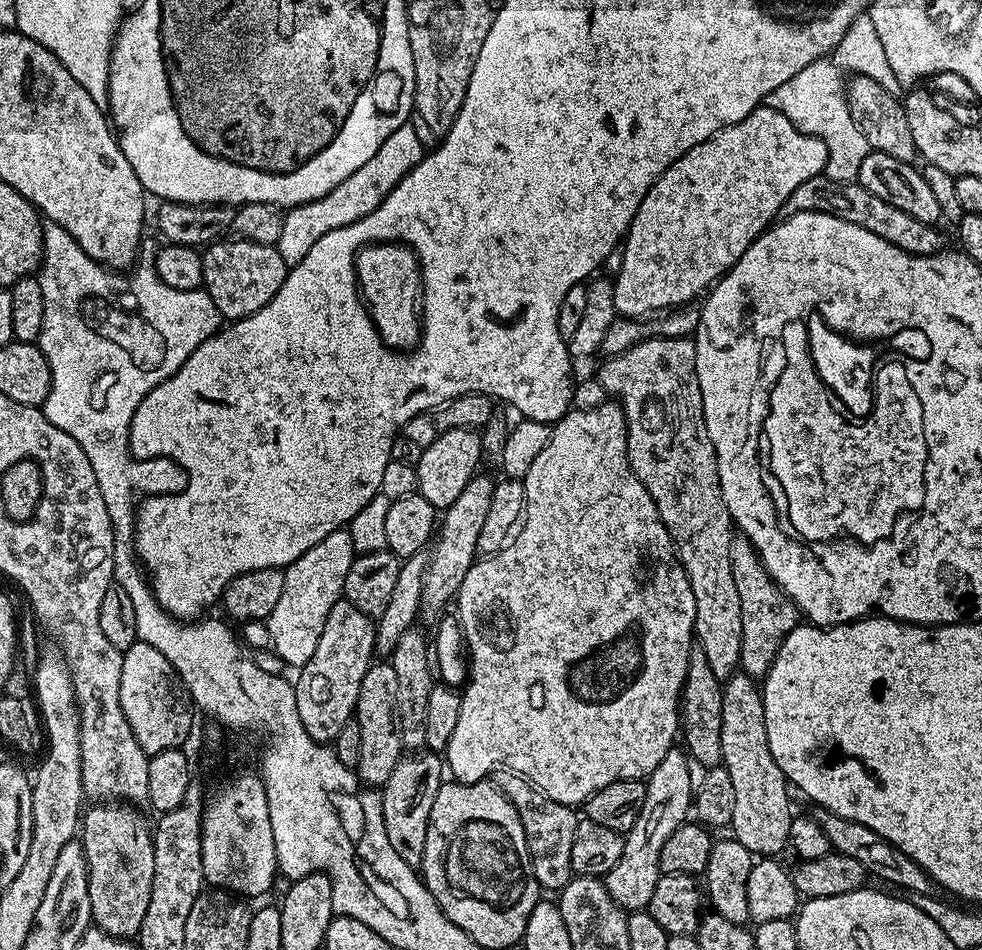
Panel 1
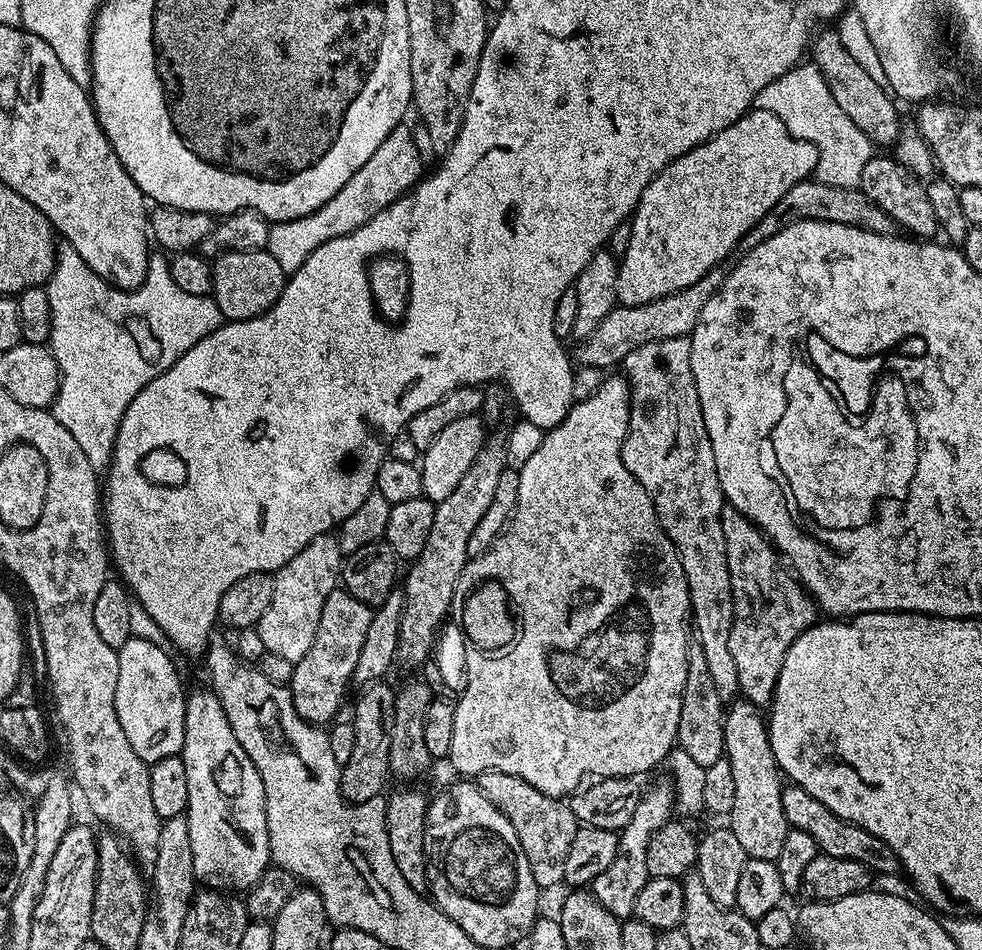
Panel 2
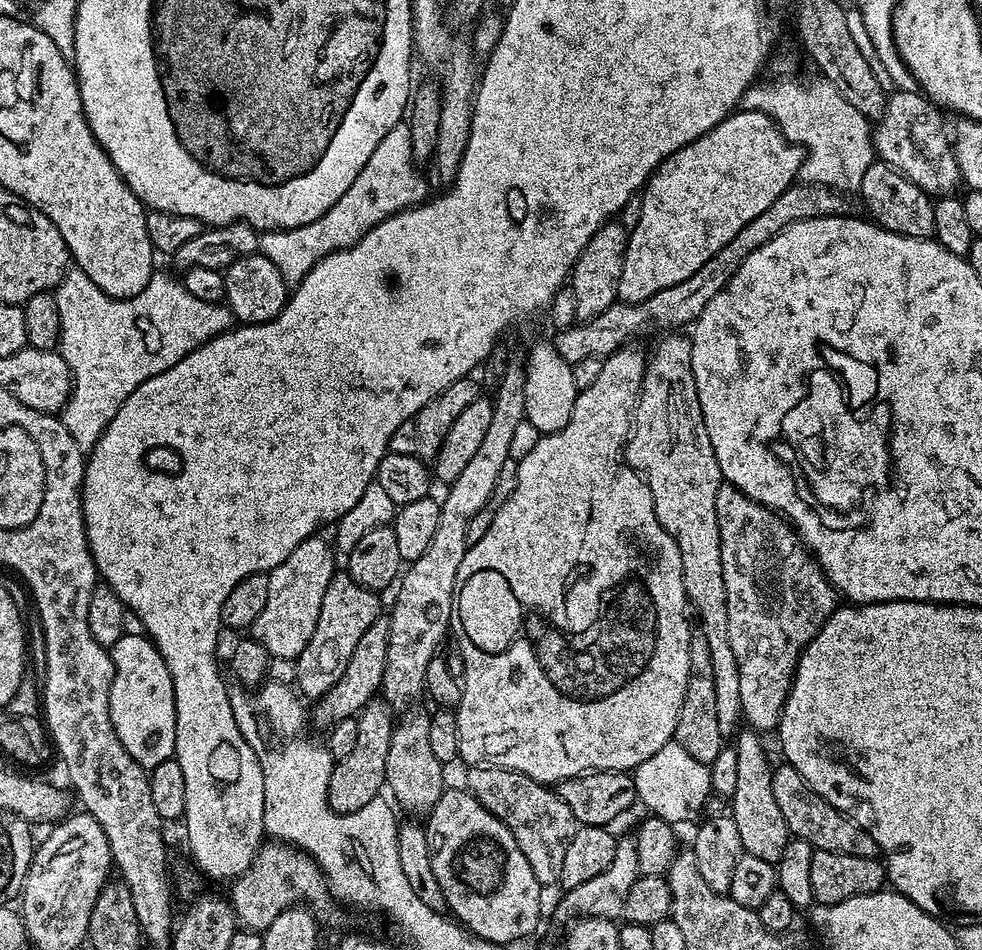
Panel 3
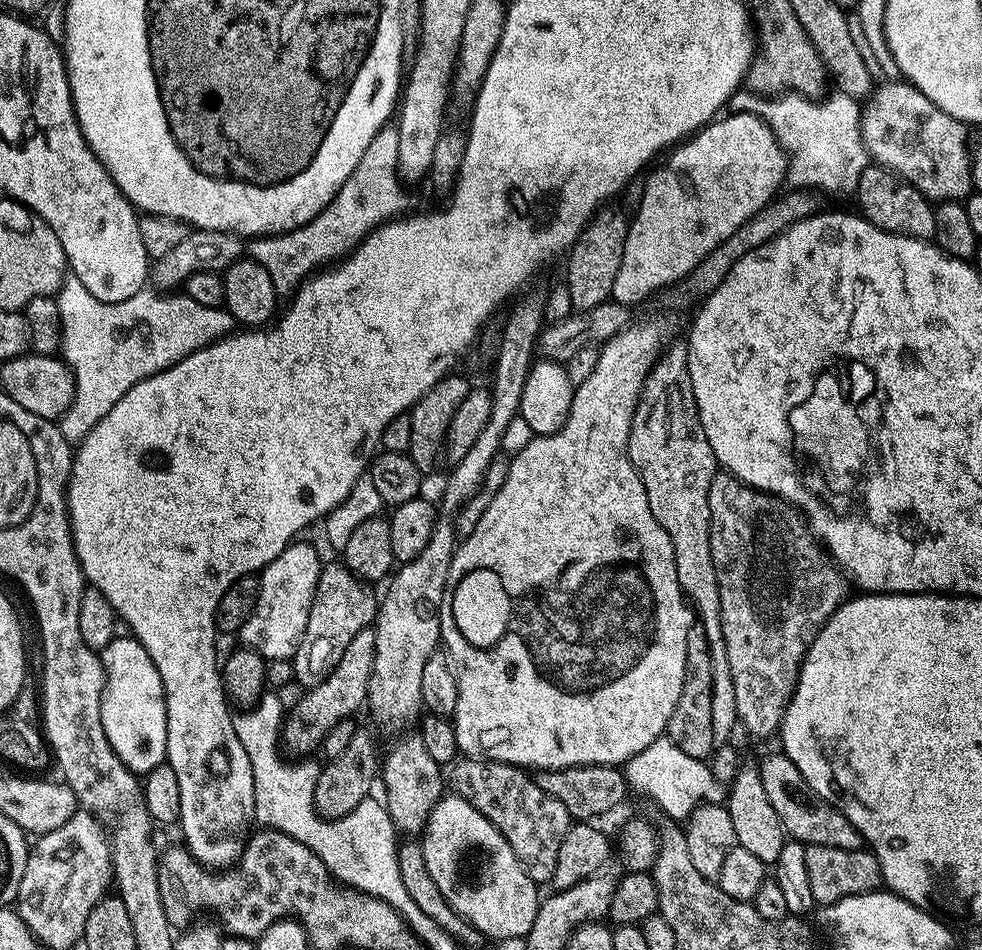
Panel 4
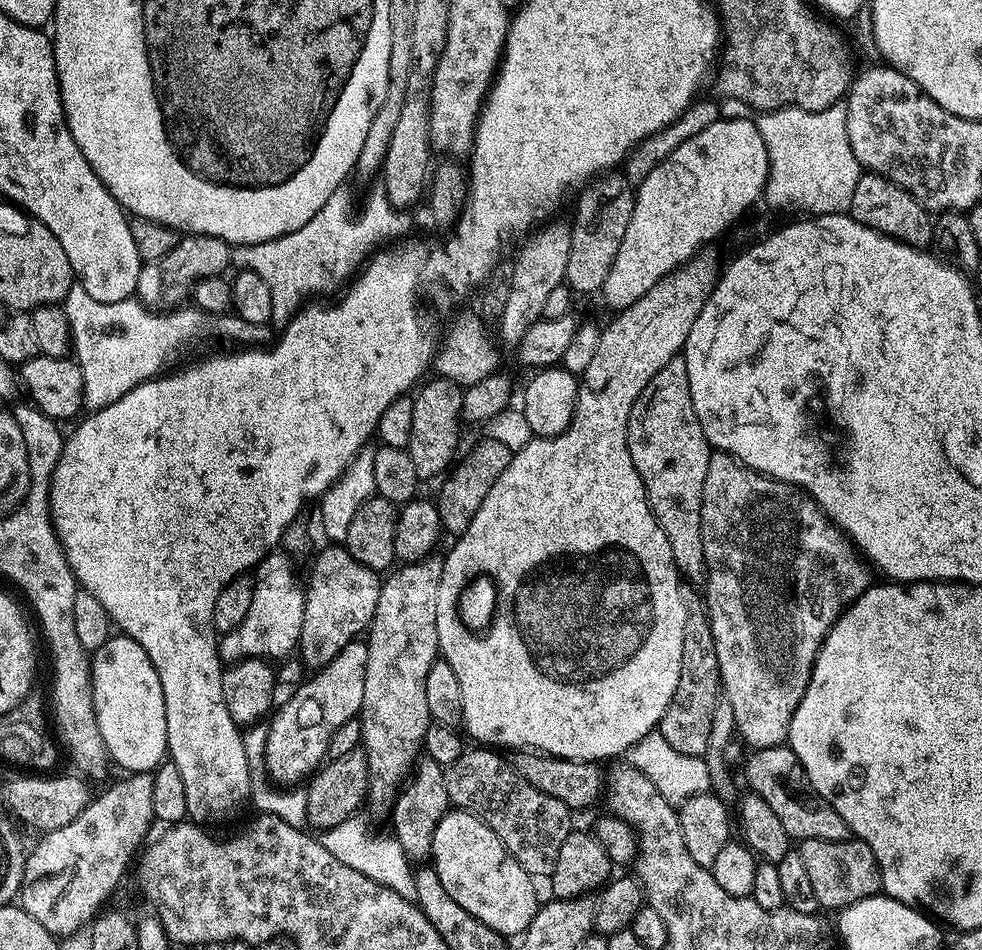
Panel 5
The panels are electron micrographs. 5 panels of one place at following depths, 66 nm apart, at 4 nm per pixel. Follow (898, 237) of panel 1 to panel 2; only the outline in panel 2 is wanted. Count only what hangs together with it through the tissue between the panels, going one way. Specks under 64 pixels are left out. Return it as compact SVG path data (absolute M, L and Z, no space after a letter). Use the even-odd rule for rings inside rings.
M809 178L798 182L798 186L790 186L790 190L786 190L786 194L782 194L782 198L778 198L778 202L774 202L770 211L741 238L739 251L745 253L754 250L754 246L762 246L762 242L766 242L766 238L774 238L774 234L778 234L778 230L803 220L838 222L842 226L854 226L883 236L894 236L898 232L898 225L894 218L890 218L890 214L886 214L886 210L882 210L882 206L870 202L870 198L866 198L866 194L859 188L826 186L826 182Z

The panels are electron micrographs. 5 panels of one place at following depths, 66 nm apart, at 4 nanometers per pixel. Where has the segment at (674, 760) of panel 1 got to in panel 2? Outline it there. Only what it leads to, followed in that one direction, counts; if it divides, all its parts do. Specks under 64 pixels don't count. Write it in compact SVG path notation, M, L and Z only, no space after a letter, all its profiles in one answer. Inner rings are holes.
M671 783L656 784L649 792L647 789L641 795L638 810L634 810L630 822L626 822L626 826L618 833L620 841L614 862L610 862L610 867L602 870L602 874L598 874L598 878L594 878L590 886L593 898L621 922L632 916L634 902L638 902L638 894L648 881L646 849L650 846L650 838L666 821L673 819L675 807L676 790Z

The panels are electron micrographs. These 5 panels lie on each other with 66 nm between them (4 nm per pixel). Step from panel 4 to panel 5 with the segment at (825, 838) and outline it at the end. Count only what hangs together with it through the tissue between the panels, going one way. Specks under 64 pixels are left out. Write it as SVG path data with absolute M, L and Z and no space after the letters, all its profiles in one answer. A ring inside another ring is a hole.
M758 748L752 757L743 761L744 780L748 783L747 791L757 796L778 816L778 822L793 841L802 840L847 840L850 833L846 822L814 790L806 770L796 762L791 748Z

